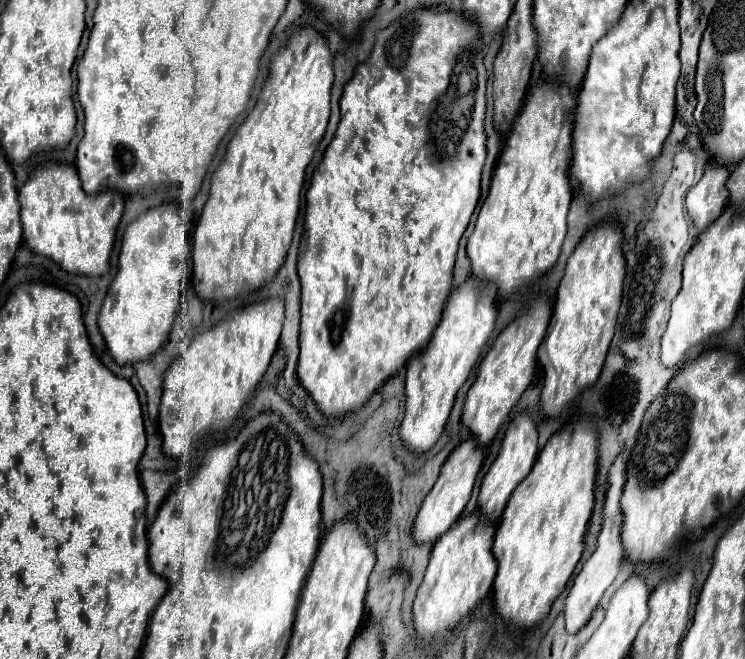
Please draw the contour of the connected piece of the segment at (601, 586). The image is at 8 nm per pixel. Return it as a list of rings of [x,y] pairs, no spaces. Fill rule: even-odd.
[[[621,452],[617,456],[617,460],[613,462],[611,470],[609,470],[609,478],[607,478],[607,500],[605,500],[605,512],[603,512],[603,526],[597,538],[597,548],[593,552],[593,556],[583,564],[581,572],[577,574],[577,578],[573,580],[573,586],[569,590],[569,596],[565,600],[565,628],[569,634],[577,634],[591,618],[593,610],[597,608],[603,592],[609,588],[609,584],[615,580],[621,560],[623,560],[623,544],[621,544],[621,508],[619,508],[619,500],[621,500],[621,492],[625,486],[625,476],[627,476],[627,452]]]

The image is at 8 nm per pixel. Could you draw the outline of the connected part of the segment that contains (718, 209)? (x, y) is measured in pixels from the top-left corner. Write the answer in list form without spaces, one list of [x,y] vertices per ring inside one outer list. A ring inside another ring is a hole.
[[[709,162],[703,172],[703,178],[689,190],[687,210],[699,230],[705,230],[725,210],[729,196],[725,188],[727,178],[729,178],[727,166]]]

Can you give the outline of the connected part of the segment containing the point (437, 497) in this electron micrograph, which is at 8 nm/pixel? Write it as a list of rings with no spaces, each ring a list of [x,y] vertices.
[[[465,440],[461,442],[447,458],[447,462],[443,464],[441,468],[441,474],[435,482],[435,486],[431,488],[431,492],[425,496],[423,504],[421,504],[421,510],[415,518],[415,526],[413,526],[413,538],[417,544],[423,544],[423,542],[435,542],[441,538],[441,534],[445,534],[455,522],[457,518],[461,516],[463,508],[467,506],[469,498],[471,498],[471,490],[475,486],[475,478],[483,466],[483,448],[473,440]]]

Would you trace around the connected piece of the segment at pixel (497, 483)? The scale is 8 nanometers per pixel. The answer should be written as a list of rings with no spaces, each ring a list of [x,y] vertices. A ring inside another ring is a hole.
[[[519,412],[513,418],[513,422],[507,426],[501,448],[499,448],[499,454],[497,454],[493,466],[489,468],[489,472],[485,474],[483,484],[481,484],[479,510],[485,518],[489,518],[491,522],[497,522],[501,518],[503,508],[505,508],[511,492],[529,474],[535,458],[537,458],[537,428],[535,428],[535,422],[529,418],[527,412]]]

